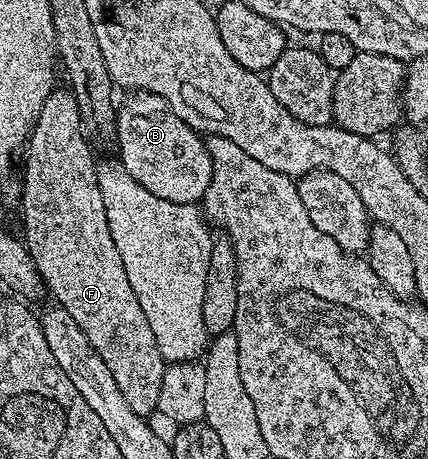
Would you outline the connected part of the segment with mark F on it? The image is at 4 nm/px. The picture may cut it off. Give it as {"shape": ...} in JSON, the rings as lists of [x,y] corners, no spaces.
{"shape":[[[56,87],[48,96],[27,141],[25,176],[23,175],[21,180],[22,196],[19,201],[25,226],[23,239],[50,297],[56,299],[54,301],[58,307],[67,310],[83,330],[91,346],[95,346],[99,358],[107,362],[107,370],[111,370],[115,383],[119,385],[123,399],[131,405],[131,410],[149,418],[157,412],[160,386],[167,362],[159,354],[159,346],[155,346],[155,334],[144,317],[143,308],[139,306],[135,292],[131,290],[123,260],[118,247],[115,246],[115,240],[111,238],[107,212],[99,189],[99,166],[97,161],[95,162],[94,149],[82,126],[78,103],[75,102],[70,89],[62,88]]]}

